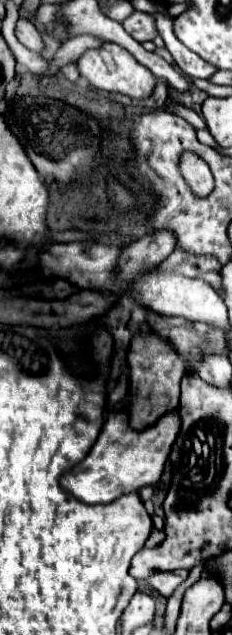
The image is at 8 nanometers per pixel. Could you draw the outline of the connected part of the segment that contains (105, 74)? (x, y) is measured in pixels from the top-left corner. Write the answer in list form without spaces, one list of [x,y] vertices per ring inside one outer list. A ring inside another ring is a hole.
[[[103,43],[101,47],[91,49],[91,53],[87,51],[85,55],[81,55],[81,59],[77,59],[77,69],[79,69],[81,77],[87,79],[93,87],[113,91],[113,93],[123,93],[129,97],[147,97],[147,95],[151,95],[151,91],[155,87],[153,73],[147,67],[139,65],[127,49],[123,49],[115,43]]]

